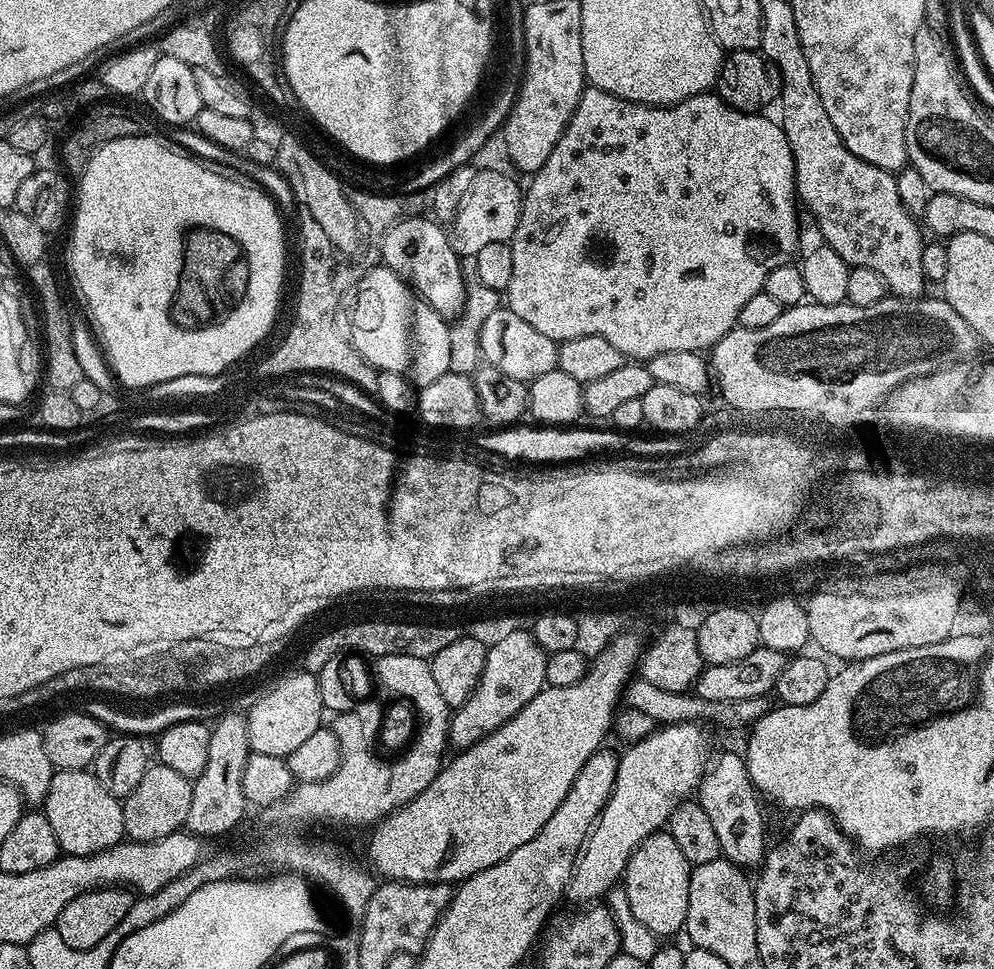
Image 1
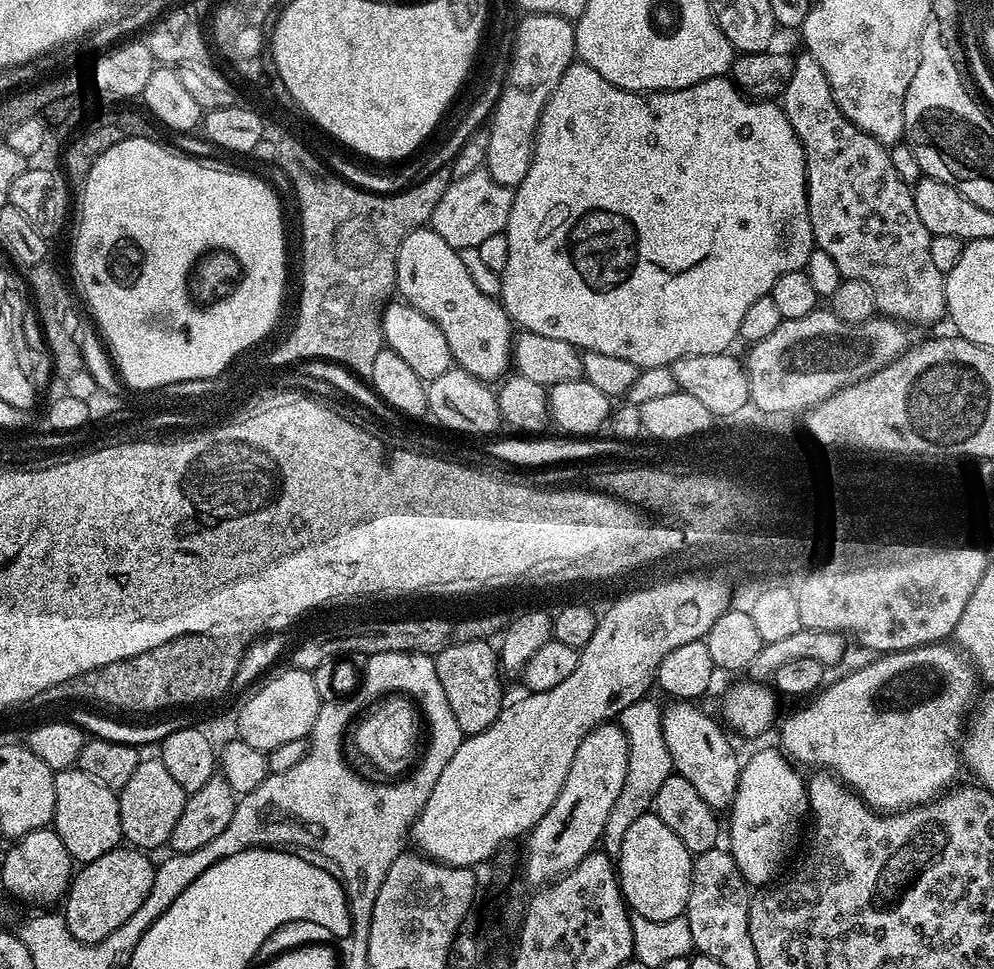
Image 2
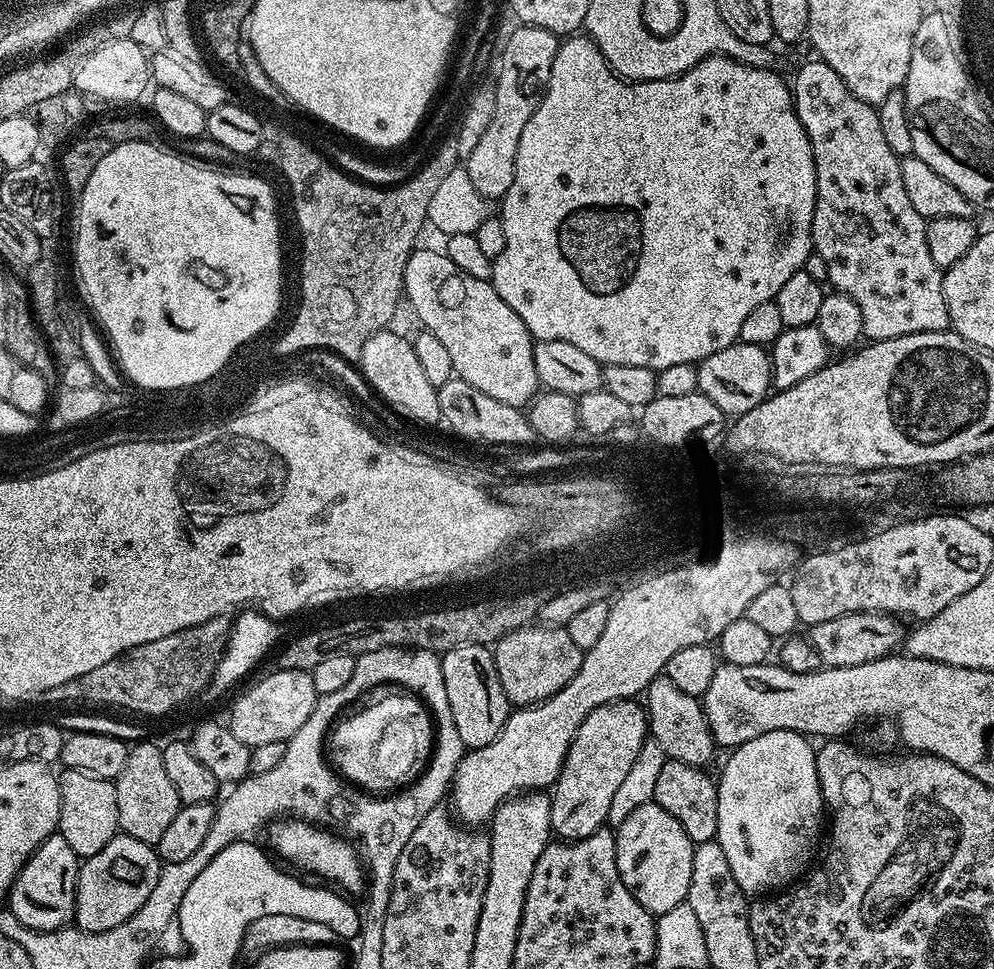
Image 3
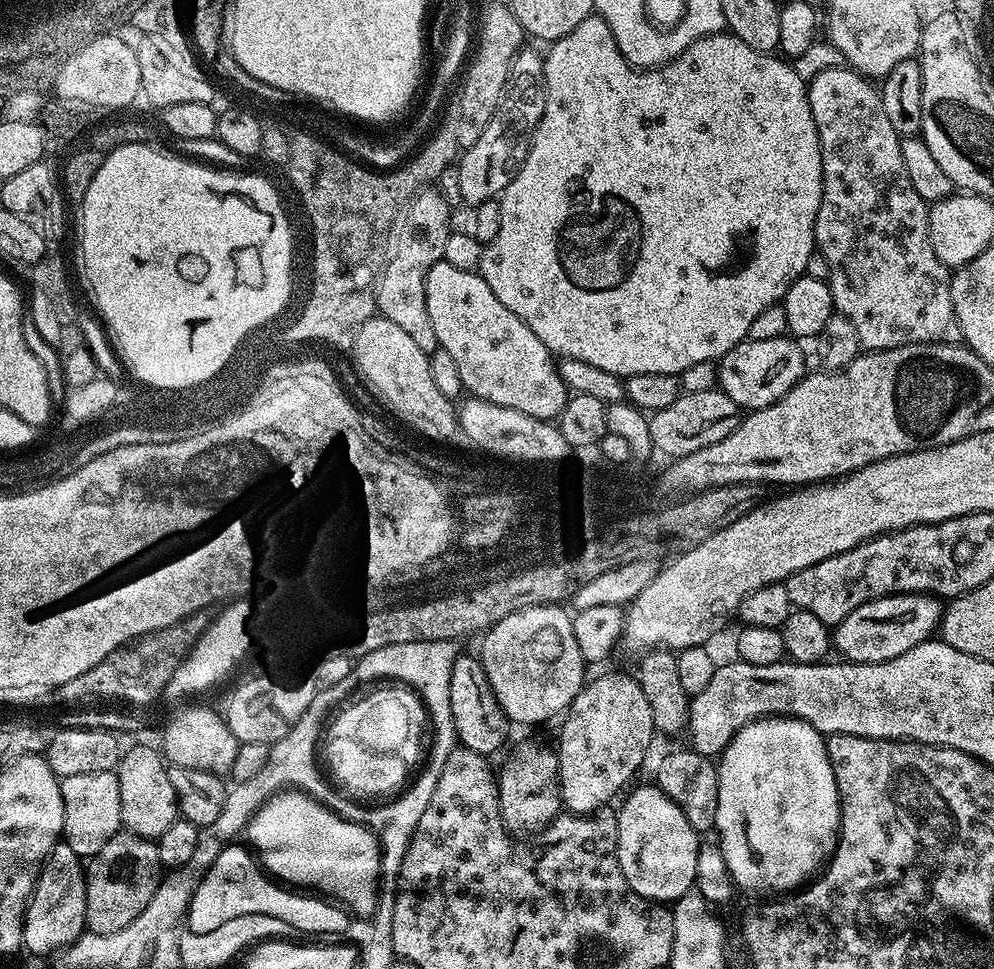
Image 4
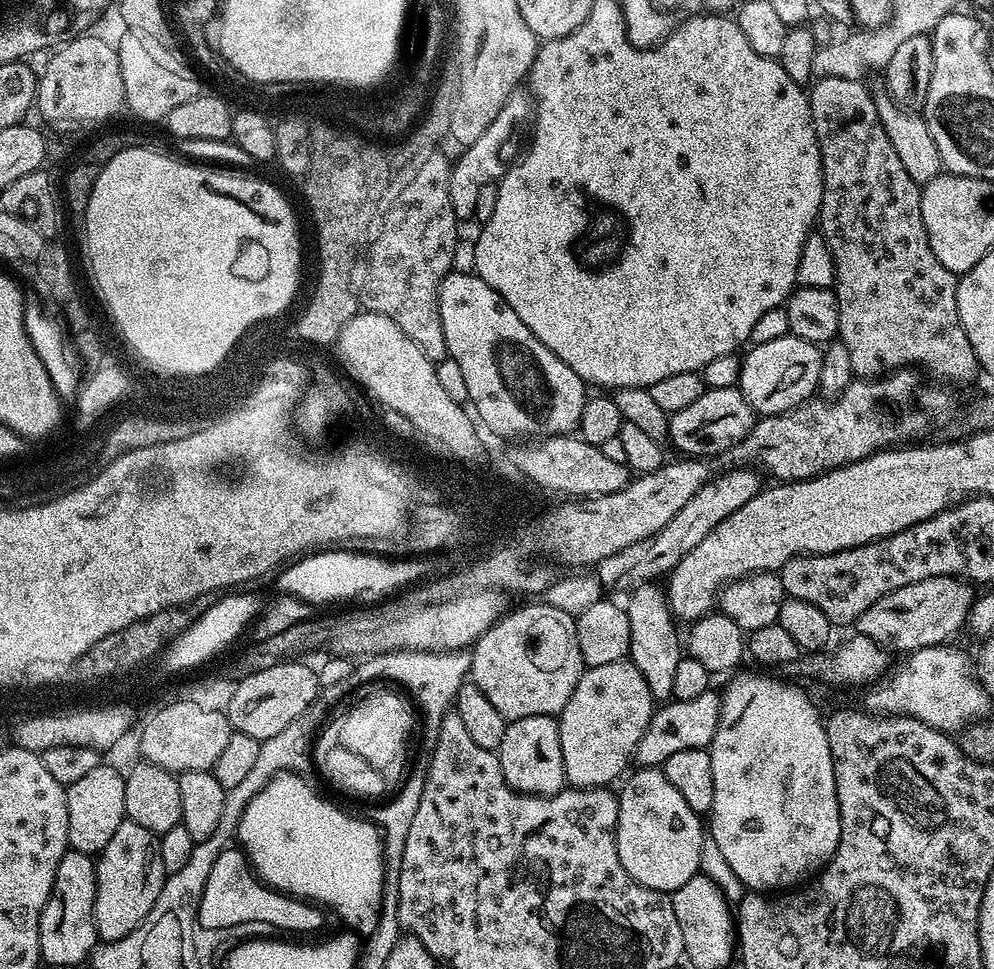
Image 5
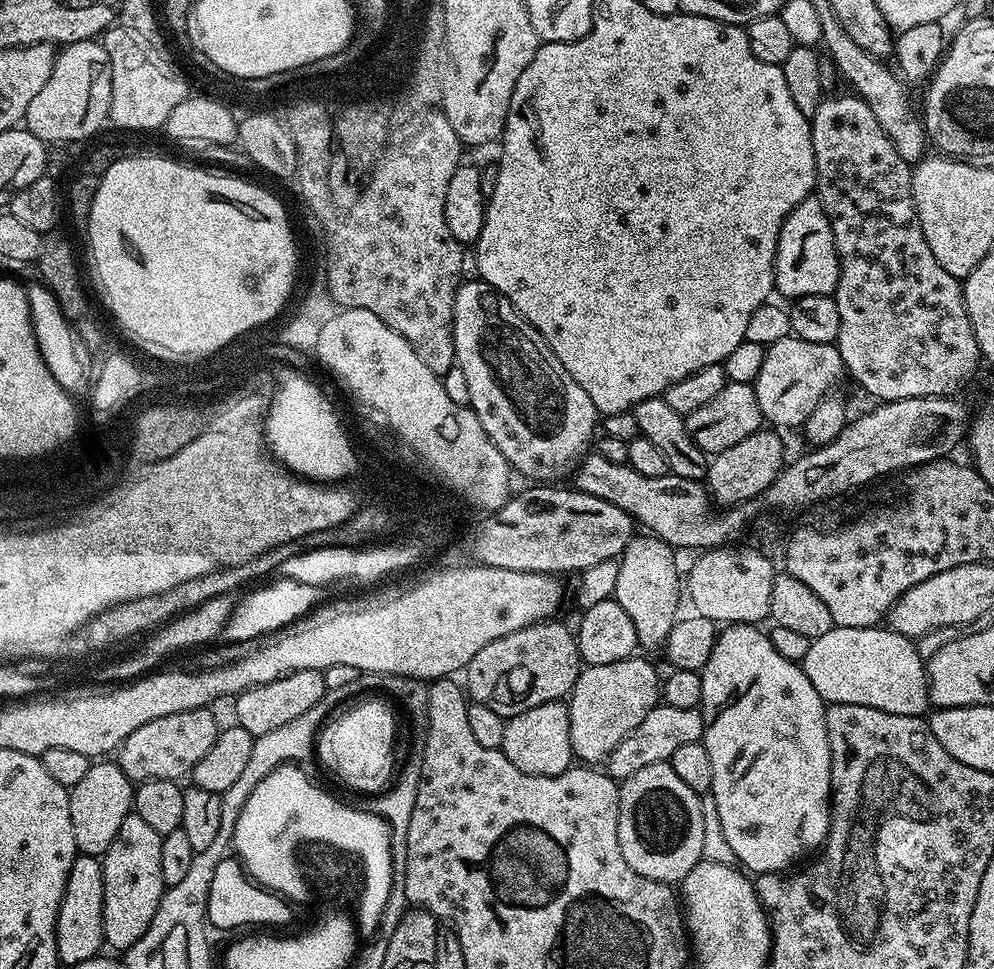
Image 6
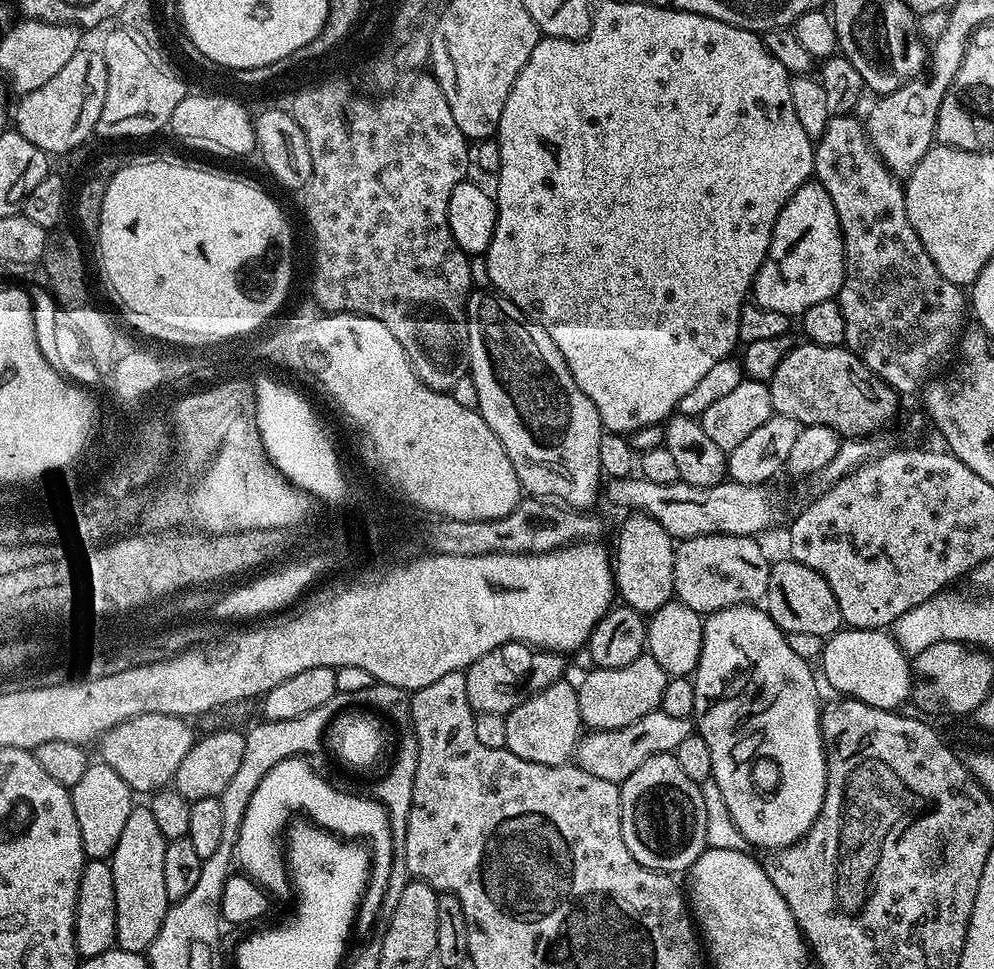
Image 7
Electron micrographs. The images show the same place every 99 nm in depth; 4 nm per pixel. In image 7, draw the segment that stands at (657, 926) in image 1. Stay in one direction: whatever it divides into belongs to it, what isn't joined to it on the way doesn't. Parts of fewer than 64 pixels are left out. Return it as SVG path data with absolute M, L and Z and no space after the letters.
M670 752L646 758L620 785L620 825L626 850L642 866L661 874L687 873L708 847L706 807L700 785L686 778Z

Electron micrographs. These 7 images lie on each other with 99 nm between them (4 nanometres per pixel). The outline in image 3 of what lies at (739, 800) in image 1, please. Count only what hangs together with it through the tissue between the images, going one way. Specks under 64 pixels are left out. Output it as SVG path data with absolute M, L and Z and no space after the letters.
M663 674L655 676L650 682L646 693L646 715L651 739L661 747L669 760L686 762L686 766L704 768L712 760L712 755L718 752L718 745L712 736L710 726L704 717L701 701L695 696L678 690L674 682Z

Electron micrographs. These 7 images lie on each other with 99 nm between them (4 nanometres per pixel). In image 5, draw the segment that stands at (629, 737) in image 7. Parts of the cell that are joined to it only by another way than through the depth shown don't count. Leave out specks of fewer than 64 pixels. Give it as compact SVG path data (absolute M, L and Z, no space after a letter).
M710 690L706 694L698 694L698 698L689 700L671 699L661 703L653 711L650 722L642 734L636 747L635 763L640 766L663 766L666 758L678 754L682 750L708 748L714 738L714 730L720 717L721 693Z

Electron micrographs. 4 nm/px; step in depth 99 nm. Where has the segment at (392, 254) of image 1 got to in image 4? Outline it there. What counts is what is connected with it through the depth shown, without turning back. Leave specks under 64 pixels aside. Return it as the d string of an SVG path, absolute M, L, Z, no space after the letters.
M444 259L430 266L430 274L426 274L426 314L430 314L437 345L447 350L450 358L454 358L465 389L475 399L494 402L510 410L522 410L522 414L530 414L539 420L552 422L559 417L570 393L562 382L553 353L548 351L538 334L534 334L534 330L518 318L518 314L506 310L506 306L498 302L494 290L486 286L479 271L459 269Z

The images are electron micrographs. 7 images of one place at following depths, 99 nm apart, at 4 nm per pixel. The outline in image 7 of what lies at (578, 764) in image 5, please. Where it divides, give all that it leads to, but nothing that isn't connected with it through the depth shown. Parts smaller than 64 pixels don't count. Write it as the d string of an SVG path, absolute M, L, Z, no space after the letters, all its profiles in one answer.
M645 654L634 658L630 666L595 667L591 672L583 673L582 679L584 681L579 681L576 690L580 723L585 729L601 732L630 726L630 722L638 722L638 718L657 711L662 702L662 690L666 690L670 676L652 656Z

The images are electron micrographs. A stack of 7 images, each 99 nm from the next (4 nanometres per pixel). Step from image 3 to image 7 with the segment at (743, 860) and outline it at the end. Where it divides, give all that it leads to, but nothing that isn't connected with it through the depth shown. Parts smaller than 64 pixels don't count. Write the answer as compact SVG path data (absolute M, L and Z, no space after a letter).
M739 604L707 613L704 620L701 658L694 671L694 728L702 738L706 738L706 746L710 746L710 758L714 761L711 779L718 784L718 790L722 792L722 799L726 802L726 809L730 812L734 826L752 848L754 846L764 848L763 850L775 850L790 847L807 834L810 826L814 826L822 810L826 794L828 759L824 756L824 739L820 733L822 699L820 700L820 692L816 689L816 676L812 673L812 668L813 665L809 661L798 658L798 654L790 650L786 633L769 618L763 607L756 604Z

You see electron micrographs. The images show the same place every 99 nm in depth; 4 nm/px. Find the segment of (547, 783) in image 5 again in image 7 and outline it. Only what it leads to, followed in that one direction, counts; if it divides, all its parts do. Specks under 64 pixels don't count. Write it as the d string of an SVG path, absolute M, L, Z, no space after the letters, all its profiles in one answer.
M567 679L555 680L546 690L526 698L517 708L506 715L506 748L518 758L526 758L526 762L538 762L542 766L558 766L567 764L573 759L576 745L582 735L580 711L578 710L577 685L567 684Z

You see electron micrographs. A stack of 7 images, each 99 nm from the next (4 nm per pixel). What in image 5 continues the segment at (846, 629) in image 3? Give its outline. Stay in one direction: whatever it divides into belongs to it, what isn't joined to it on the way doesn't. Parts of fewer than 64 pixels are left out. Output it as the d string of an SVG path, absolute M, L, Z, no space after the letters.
M939 576L926 578L922 582L914 582L910 586L902 586L902 590L894 590L870 610L866 610L856 619L854 628L859 635L872 639L889 653L907 654L917 652L930 646L947 644L952 635L968 623L968 615L974 601L973 585L959 576Z

